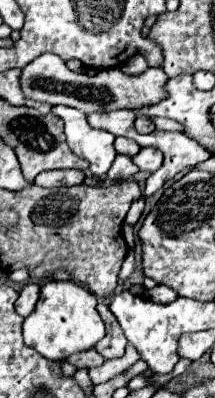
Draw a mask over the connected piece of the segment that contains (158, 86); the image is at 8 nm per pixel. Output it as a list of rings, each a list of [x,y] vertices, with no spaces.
[[[42,54],[34,62],[22,68],[22,92],[26,98],[48,102],[48,104],[64,104],[78,108],[86,114],[92,112],[114,112],[122,108],[144,108],[144,104],[158,104],[164,100],[164,82],[168,82],[168,76],[162,68],[148,68],[140,76],[126,76],[120,72],[120,68],[108,68],[100,70],[96,76],[88,74],[76,74],[68,70],[64,60],[54,54]]]

